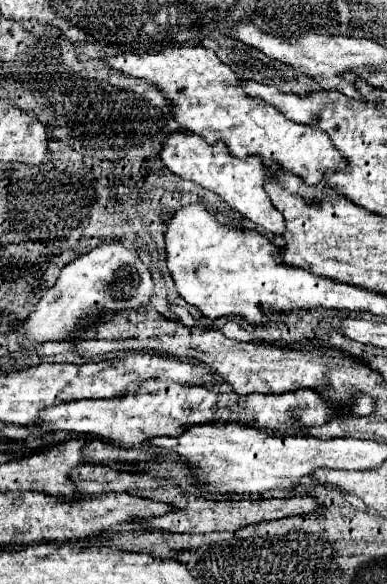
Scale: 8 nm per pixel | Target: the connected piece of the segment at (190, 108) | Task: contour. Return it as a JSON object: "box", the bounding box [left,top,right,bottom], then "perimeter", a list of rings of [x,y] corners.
{"box":[105,46,349,184],"perimeter":[[[183,46],[183,48],[169,48],[169,50],[157,52],[157,54],[119,54],[119,56],[107,58],[105,64],[123,74],[145,78],[151,84],[159,86],[167,94],[167,98],[173,106],[175,120],[183,128],[189,128],[191,132],[203,136],[209,144],[223,142],[227,146],[229,154],[235,158],[259,156],[259,158],[275,160],[279,166],[283,166],[285,170],[299,176],[305,184],[319,184],[325,176],[335,174],[335,172],[347,172],[347,168],[349,168],[349,160],[345,160],[345,156],[333,146],[327,132],[323,132],[317,126],[297,124],[297,122],[285,118],[275,106],[267,104],[265,100],[245,94],[241,78],[227,64],[217,60],[217,54],[213,54],[213,50],[209,50],[209,48]]]}

